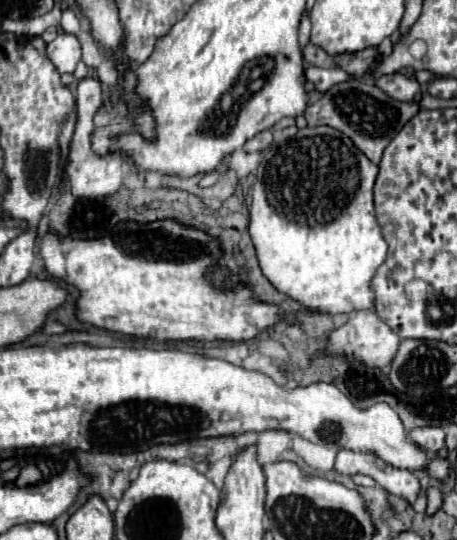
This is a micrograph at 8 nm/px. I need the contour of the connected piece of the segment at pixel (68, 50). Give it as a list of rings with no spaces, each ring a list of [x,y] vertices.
[[[58,34],[56,40],[52,40],[46,46],[46,56],[54,64],[54,68],[62,72],[74,72],[78,60],[80,60],[80,42],[72,34]]]

